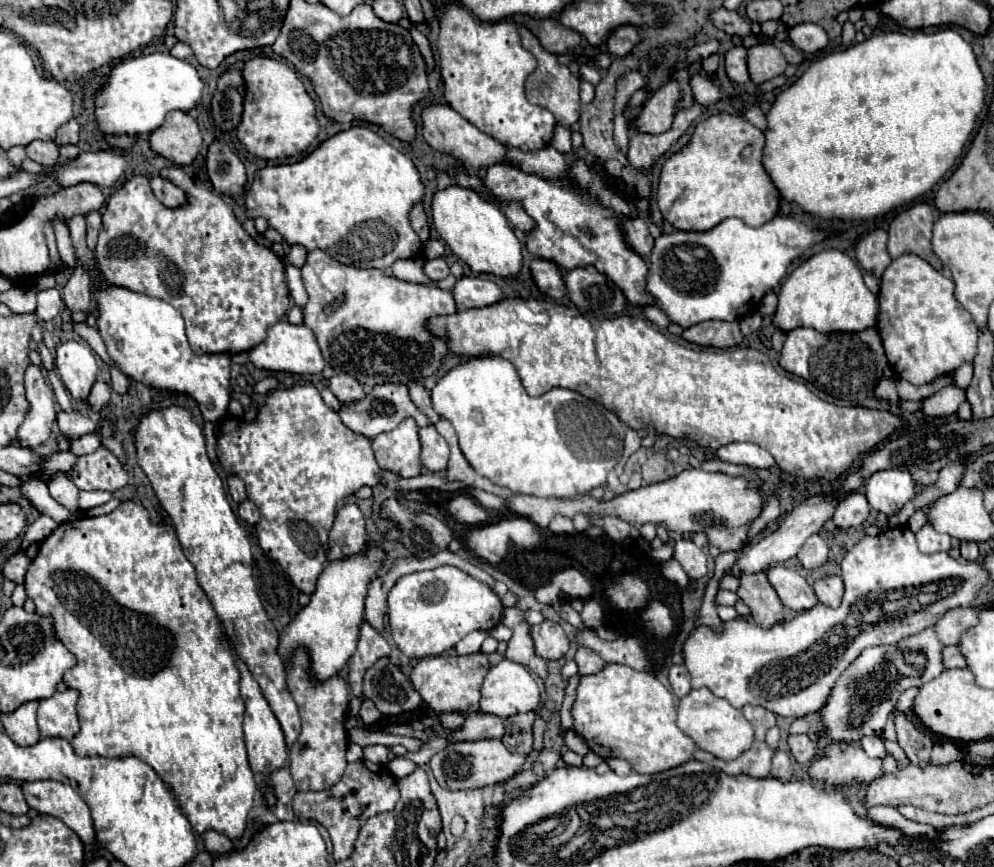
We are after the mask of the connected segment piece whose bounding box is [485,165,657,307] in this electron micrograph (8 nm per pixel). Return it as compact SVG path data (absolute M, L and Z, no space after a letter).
M507 165L489 167L485 183L499 199L521 201L525 211L535 219L537 231L527 233L527 249L531 253L543 259L553 259L563 273L575 267L593 265L597 271L605 273L613 283L621 287L631 305L647 307L657 303L657 299L647 291L649 267L637 253L633 253L625 245L619 219L613 213L577 193L555 187L541 177L527 175Z

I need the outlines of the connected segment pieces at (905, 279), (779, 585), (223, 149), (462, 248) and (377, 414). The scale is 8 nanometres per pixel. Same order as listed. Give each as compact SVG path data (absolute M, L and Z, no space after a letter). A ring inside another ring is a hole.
M901 255L893 259L893 263L881 275L879 303L881 309L877 331L883 339L889 365L901 379L913 385L925 385L939 375L955 371L963 363L973 363L973 357L977 355L977 325L969 311L965 311L965 307L961 307L961 303L955 299L955 283L935 271L925 259L917 255Z
M771 567L767 571L767 577L787 609L805 611L817 605L815 591L809 587L805 577L801 577L797 571L787 567Z
M215 141L207 153L207 173L219 193L239 197L245 193L245 167L231 151L229 143Z
M451 185L433 195L433 223L451 251L477 273L515 279L523 269L523 247L505 215L471 189Z
M383 383L383 385L377 385L377 387L371 389L371 393L365 399L353 401L353 403L343 403L337 413L339 413L341 421L345 423L345 427L349 427L351 431L361 433L361 435L365 435L369 439L377 437L379 433L395 429L405 417L413 417L419 427L431 425L431 421L413 405L413 401L409 399L407 387L401 385L401 383Z

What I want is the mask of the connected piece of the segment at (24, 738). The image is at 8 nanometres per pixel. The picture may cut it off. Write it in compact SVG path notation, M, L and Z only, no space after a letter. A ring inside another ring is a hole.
M27 701L19 709L15 709L11 715L1 715L5 733L9 739L21 747L33 745L41 739L41 731L37 725L37 701Z

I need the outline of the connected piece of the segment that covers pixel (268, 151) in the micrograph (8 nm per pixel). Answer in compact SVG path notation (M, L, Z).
M253 57L243 67L245 107L237 137L243 147L265 161L281 161L301 155L319 135L315 101L307 93L301 77L293 67L273 57Z

